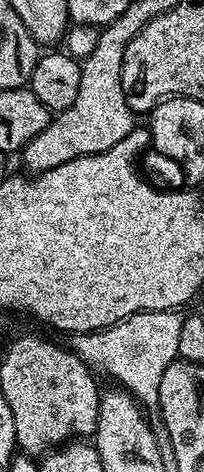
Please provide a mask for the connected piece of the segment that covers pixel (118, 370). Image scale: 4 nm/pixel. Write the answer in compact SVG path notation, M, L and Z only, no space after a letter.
M151 310L149 313L135 313L117 325L107 326L103 330L74 335L71 346L82 362L93 372L113 378L117 381L114 383L142 398L142 396L149 395L150 392L152 395L152 392L158 389L165 368L171 362L176 361L179 351L177 339L181 322L182 317L176 311L171 310Z

